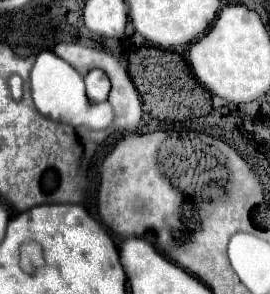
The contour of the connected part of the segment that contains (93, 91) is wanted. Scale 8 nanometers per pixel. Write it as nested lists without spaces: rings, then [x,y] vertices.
[[[91,70],[85,76],[85,84],[87,84],[87,96],[89,96],[91,102],[107,100],[111,84],[109,84],[109,78],[107,78],[107,74],[103,70]]]

